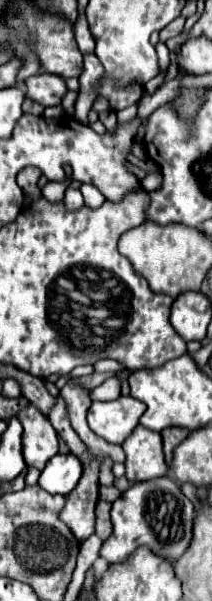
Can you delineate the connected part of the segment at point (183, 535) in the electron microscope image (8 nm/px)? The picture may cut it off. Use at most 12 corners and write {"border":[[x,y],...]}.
{"border":[[169,477],[133,483],[113,503],[99,555],[139,545],[177,561],[193,503]]}

